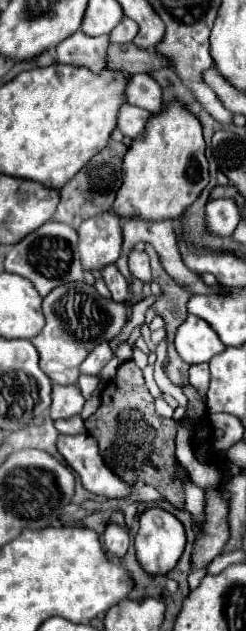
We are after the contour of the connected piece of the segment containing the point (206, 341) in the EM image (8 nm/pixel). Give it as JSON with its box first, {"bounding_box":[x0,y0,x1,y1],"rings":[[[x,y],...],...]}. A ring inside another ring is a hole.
{"bounding_box":[176,315,226,365],"rings":[[[188,315],[188,319],[178,327],[176,351],[188,365],[206,363],[224,349],[226,345],[220,341],[218,333],[196,315]]]}

